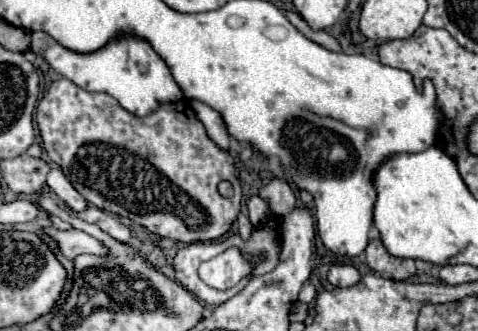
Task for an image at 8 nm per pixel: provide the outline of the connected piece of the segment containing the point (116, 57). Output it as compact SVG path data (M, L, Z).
M36 31L32 33L30 49L36 55L44 57L44 61L56 73L64 75L66 79L70 79L84 91L100 91L100 93L112 95L132 115L138 115L138 95L144 91L146 95L152 95L158 103L174 103L174 101L184 99L184 93L174 81L168 65L158 57L158 53L150 47L148 41L136 35L120 35L118 39L112 39L106 47L102 47L96 53L78 55L78 53L64 49L44 31Z

